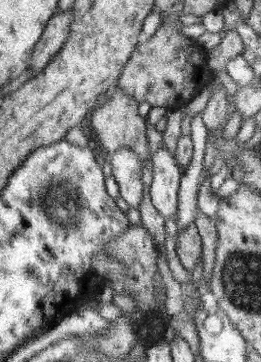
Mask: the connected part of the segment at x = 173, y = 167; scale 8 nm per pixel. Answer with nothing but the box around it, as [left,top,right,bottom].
[150,149,181,220]

